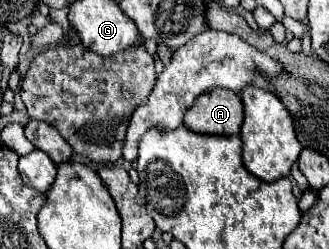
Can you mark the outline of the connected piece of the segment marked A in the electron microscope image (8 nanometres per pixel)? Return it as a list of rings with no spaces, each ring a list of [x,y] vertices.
[[[211,89],[209,93],[201,93],[197,101],[187,109],[183,117],[183,125],[195,133],[207,135],[239,135],[243,123],[243,103],[237,93],[229,93],[229,89]]]

